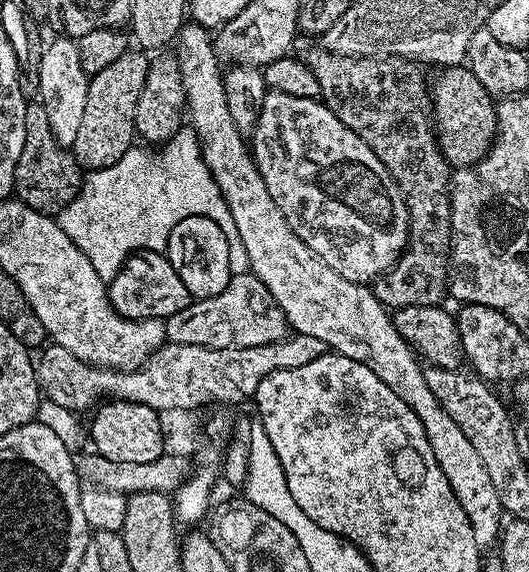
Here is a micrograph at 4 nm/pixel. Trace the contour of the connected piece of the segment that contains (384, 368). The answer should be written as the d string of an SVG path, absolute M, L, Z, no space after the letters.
M195 22L185 23L179 33L179 44L186 116L189 121L192 119L190 127L200 140L200 154L234 218L234 226L238 226L238 238L242 238L242 246L246 246L250 272L261 280L262 286L266 286L274 302L284 311L284 318L293 333L318 338L340 356L362 362L362 366L374 370L374 374L378 374L378 378L382 378L382 382L386 382L386 386L414 410L426 430L438 466L470 519L475 542L482 550L491 549L502 532L503 497L487 473L478 450L450 414L442 410L438 398L434 398L434 390L430 390L426 382L421 361L402 334L394 330L389 309L376 297L375 291L368 284L350 282L350 278L342 278L338 270L330 270L330 266L326 266L326 262L322 262L322 258L294 234L290 222L286 222L282 210L278 210L274 198L270 198L246 136L230 118L223 90L222 66L209 29Z

